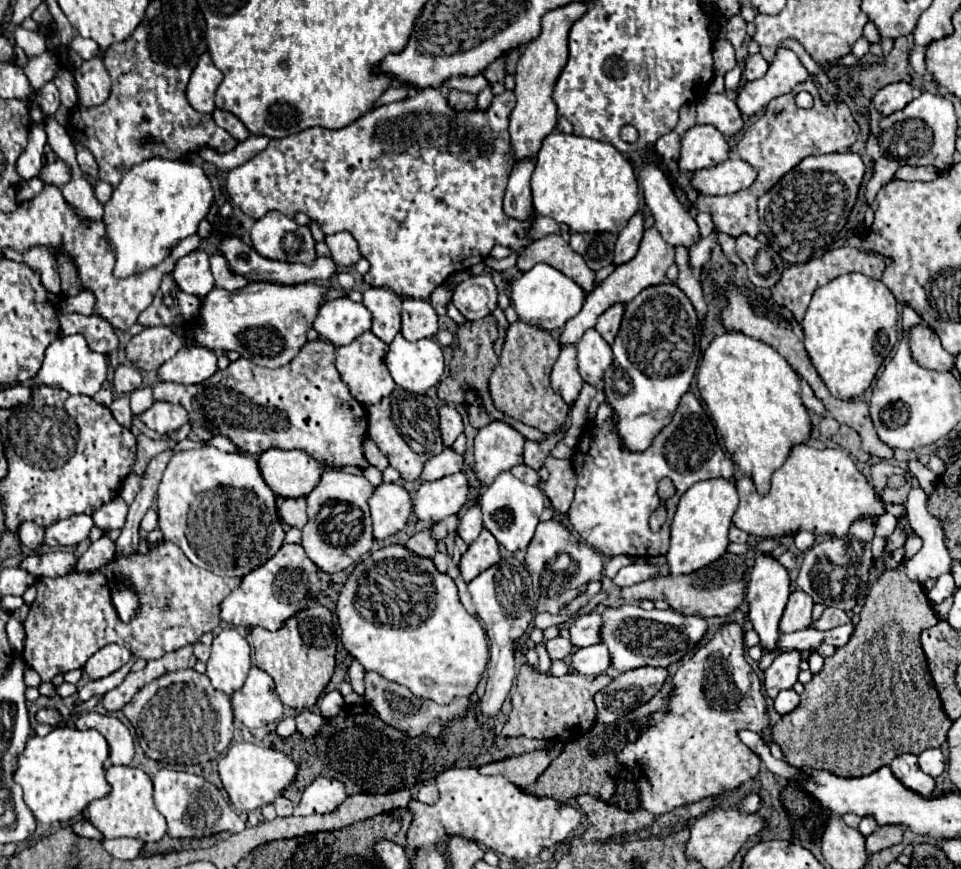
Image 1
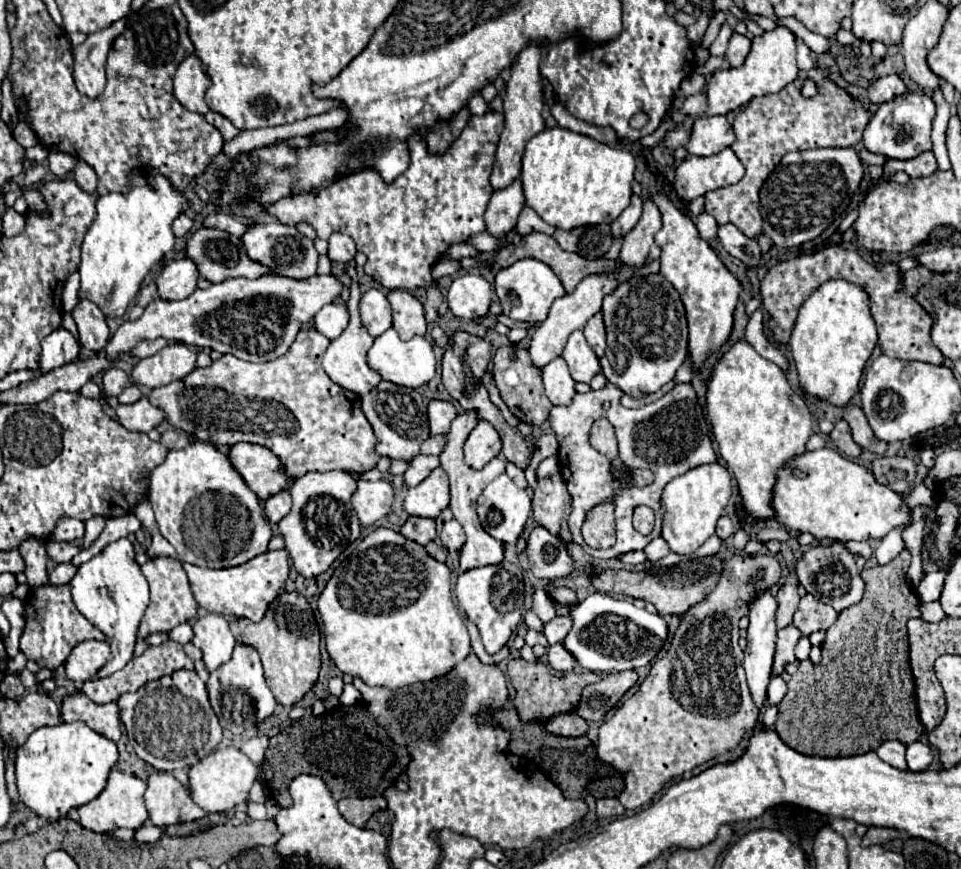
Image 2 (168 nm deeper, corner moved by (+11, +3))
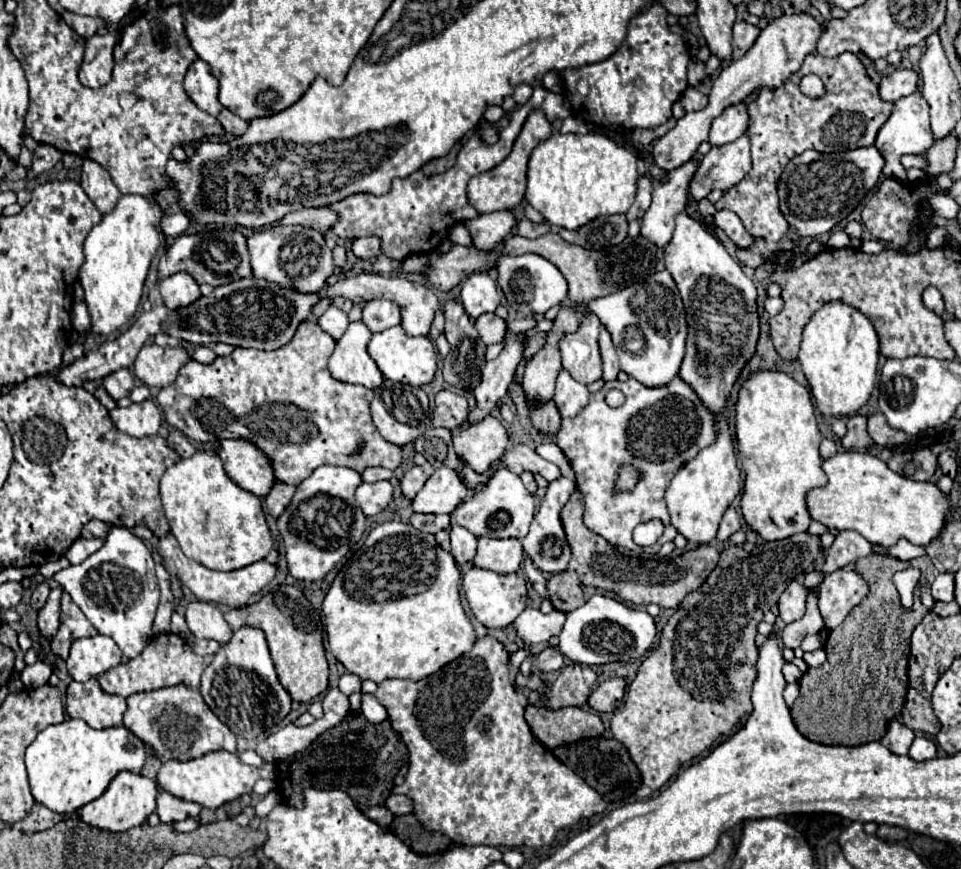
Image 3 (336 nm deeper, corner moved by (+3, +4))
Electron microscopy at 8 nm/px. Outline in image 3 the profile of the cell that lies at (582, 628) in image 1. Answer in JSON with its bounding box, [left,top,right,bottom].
[514,607,566,645]

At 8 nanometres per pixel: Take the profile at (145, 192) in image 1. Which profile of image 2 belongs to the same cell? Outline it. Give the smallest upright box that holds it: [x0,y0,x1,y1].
[78,172,188,318]

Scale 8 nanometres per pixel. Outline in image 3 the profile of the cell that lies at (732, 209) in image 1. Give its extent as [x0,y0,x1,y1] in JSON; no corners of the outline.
[716,53,892,241]

